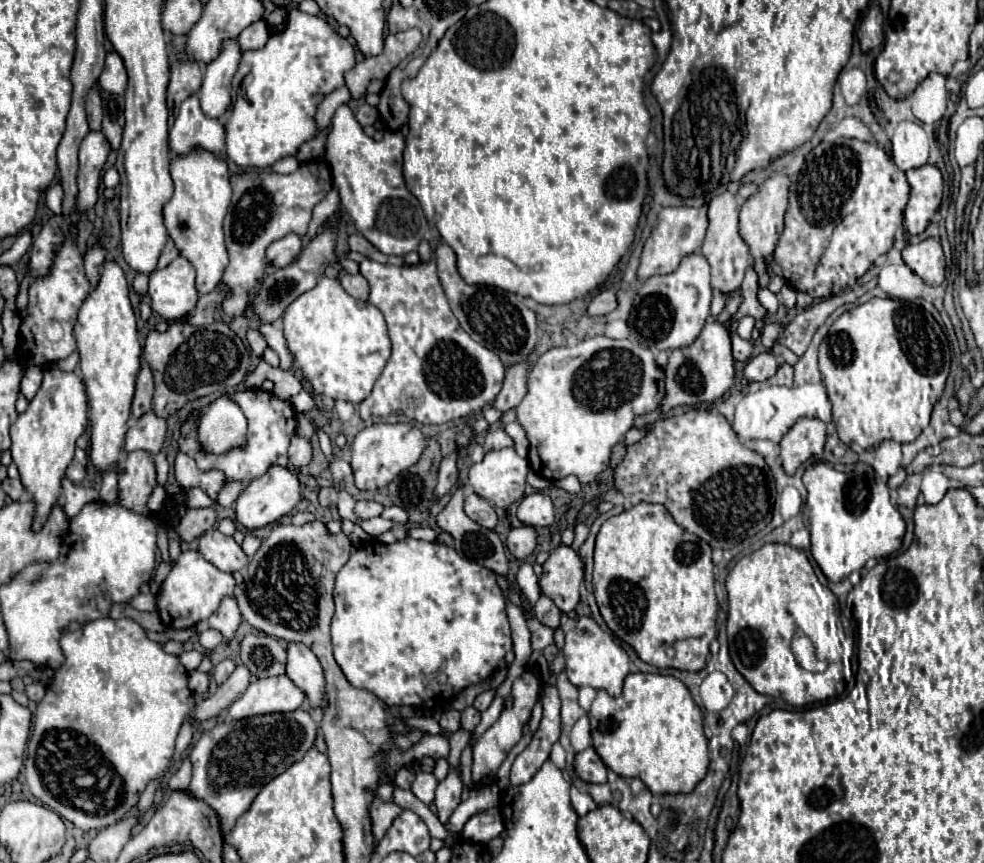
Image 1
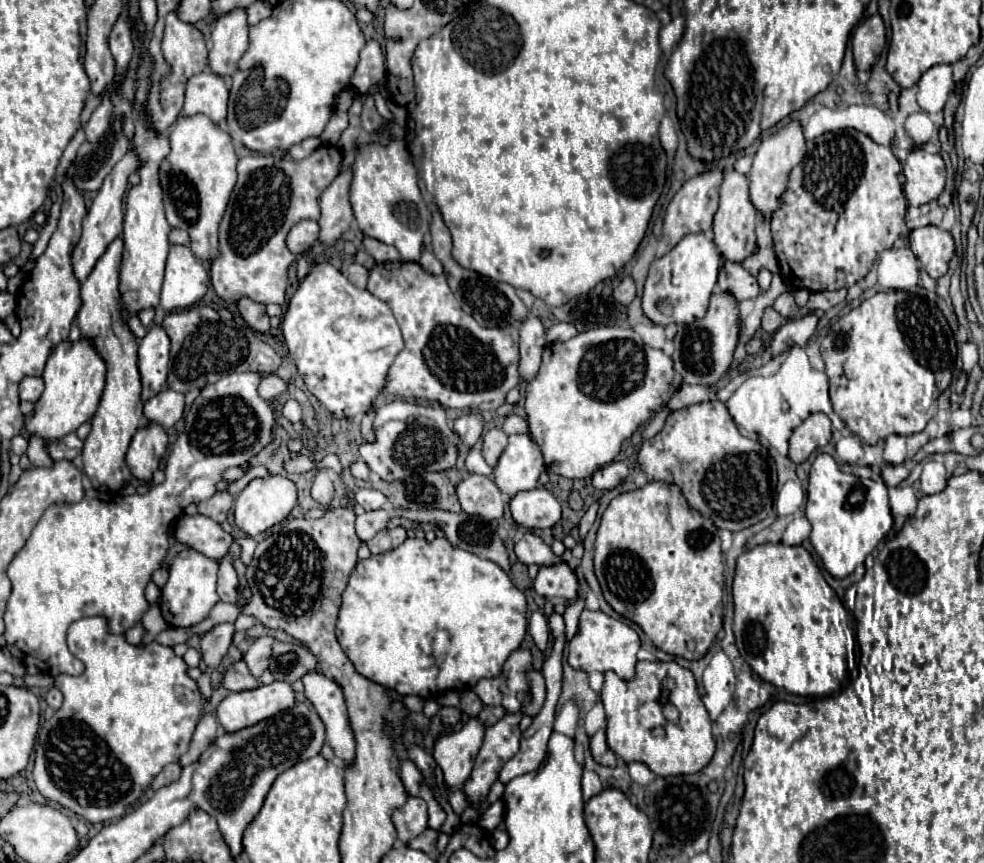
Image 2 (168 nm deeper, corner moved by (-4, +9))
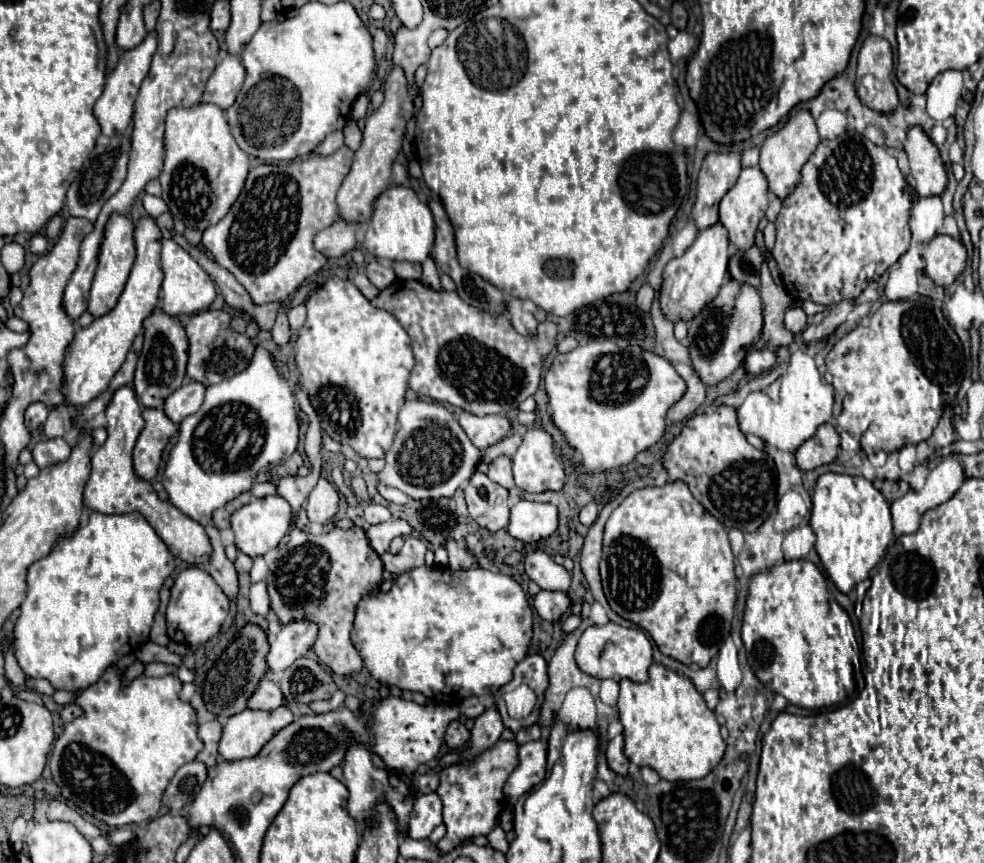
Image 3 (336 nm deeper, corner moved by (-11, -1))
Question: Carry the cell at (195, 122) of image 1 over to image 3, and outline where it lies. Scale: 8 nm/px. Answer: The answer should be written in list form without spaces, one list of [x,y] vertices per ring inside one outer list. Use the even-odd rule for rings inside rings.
[[[226,54],[216,66],[214,74],[208,78],[206,90],[202,94],[202,102],[212,102],[222,110],[228,110],[228,106],[232,106],[232,102],[236,100],[236,94],[242,88],[244,74],[246,70],[242,62],[236,56]]]

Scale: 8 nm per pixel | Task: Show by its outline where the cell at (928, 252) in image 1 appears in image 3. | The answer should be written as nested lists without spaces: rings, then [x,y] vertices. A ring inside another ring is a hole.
[[[934,236],[922,252],[926,274],[936,286],[950,286],[966,268],[966,248],[960,240],[950,236]]]

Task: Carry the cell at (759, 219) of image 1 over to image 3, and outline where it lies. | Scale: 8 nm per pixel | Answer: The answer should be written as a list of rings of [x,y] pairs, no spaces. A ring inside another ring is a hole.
[[[800,110],[796,116],[792,116],[788,120],[788,124],[784,128],[780,128],[778,132],[770,134],[764,140],[764,144],[760,148],[760,170],[768,178],[768,190],[776,198],[784,200],[792,192],[792,188],[796,188],[796,182],[800,182],[800,170],[802,170],[804,162],[808,162],[808,158],[816,150],[818,142],[820,142],[820,138],[816,132],[816,124],[808,110]]]

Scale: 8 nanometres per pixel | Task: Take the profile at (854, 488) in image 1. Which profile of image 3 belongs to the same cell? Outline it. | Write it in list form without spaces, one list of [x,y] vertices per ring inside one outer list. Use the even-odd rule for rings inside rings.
[[[826,472],[816,480],[812,494],[810,526],[816,534],[816,552],[828,576],[840,592],[850,592],[884,556],[886,546],[894,540],[892,514],[886,498],[874,484],[862,476]]]

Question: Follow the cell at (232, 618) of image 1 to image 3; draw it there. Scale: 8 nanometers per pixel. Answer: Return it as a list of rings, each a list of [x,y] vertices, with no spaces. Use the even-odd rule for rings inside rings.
[[[208,524],[206,534],[210,536],[210,542],[212,542],[212,548],[214,548],[212,560],[210,560],[210,576],[222,588],[222,592],[234,602],[238,598],[238,574],[236,574],[236,568],[224,554],[224,546],[220,542],[218,528],[214,524]]]

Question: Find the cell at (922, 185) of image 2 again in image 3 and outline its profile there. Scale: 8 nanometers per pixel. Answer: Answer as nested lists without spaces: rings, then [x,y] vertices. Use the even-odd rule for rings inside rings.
[[[914,126],[908,130],[904,150],[910,160],[910,172],[916,178],[918,196],[940,196],[948,186],[948,176],[938,148],[930,142],[922,128]]]

